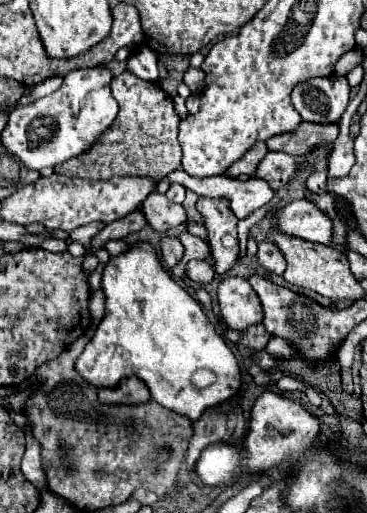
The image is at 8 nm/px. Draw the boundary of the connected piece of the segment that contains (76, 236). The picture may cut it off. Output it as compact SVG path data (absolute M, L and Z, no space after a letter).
M94 222L94 224L88 224L88 226L76 228L76 230L70 232L70 240L72 240L72 242L80 242L82 246L86 246L86 244L90 242L90 238L92 238L102 226L104 226L104 224L100 224L100 222L96 224L96 222Z

